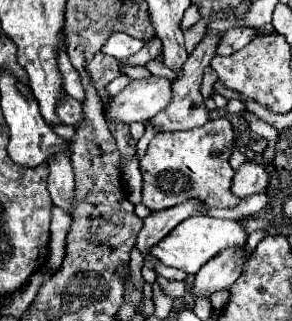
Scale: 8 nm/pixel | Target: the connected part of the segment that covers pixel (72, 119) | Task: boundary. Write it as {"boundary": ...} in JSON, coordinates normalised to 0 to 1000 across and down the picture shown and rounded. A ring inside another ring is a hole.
{"boundary":[[[219,296],[219,315],[199,333],[199,364],[226,383],[226,389],[253,389],[267,396],[267,383],[281,383],[281,321]]]}

